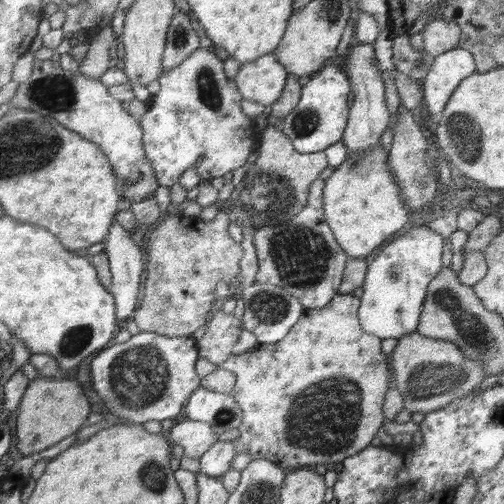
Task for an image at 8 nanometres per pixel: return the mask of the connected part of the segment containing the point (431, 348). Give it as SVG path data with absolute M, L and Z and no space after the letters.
M417 330L397 339L397 345L390 355L395 388L404 398L404 408L412 413L441 410L452 404L453 400L472 394L489 374L477 360L468 360L464 351L453 341L430 338Z

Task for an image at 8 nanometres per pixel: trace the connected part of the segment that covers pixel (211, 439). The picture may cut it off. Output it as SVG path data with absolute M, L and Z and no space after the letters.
M188 418L175 423L174 427L167 433L167 437L174 444L182 446L185 454L193 459L204 456L214 444L220 441L212 424Z

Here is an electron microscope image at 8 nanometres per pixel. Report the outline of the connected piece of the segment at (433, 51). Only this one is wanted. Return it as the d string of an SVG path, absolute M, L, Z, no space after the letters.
M434 18L421 34L424 41L422 50L436 58L459 46L461 28L452 20Z

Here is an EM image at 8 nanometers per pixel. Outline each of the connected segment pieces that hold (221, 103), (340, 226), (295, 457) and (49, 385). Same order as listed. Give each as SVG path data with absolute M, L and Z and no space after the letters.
M214 46L200 47L189 60L186 60L174 71L164 72L160 78L161 90L154 96L154 101L148 114L141 119L145 129L145 145L149 159L153 161L161 184L173 187L180 182L182 174L190 168L198 168L202 182L208 183L214 178L226 176L246 166L246 158L259 146L242 146L242 140L252 138L252 120L242 112L242 91L236 79L226 76L224 60L216 54Z
M374 147L363 155L351 154L325 180L324 209L333 235L351 257L366 258L372 250L396 234L408 222L408 211L402 208L398 188L392 182L387 168L387 153L384 147Z
M338 292L325 307L306 310L298 328L278 343L257 343L248 352L234 354L222 366L237 374L233 395L242 405L244 422L239 428L251 460L266 459L292 473L302 467L342 462L370 446L384 422L382 404L388 392L388 360L380 350L380 337L366 333L360 323L361 299Z
M39 377L29 386L18 409L18 448L23 456L44 452L64 438L76 434L92 414L92 404L84 394L84 388L76 378L55 380Z

